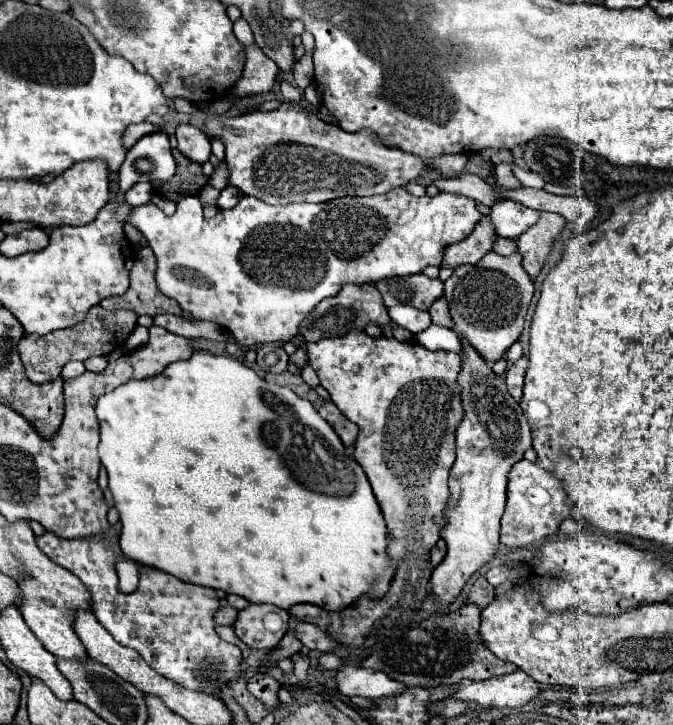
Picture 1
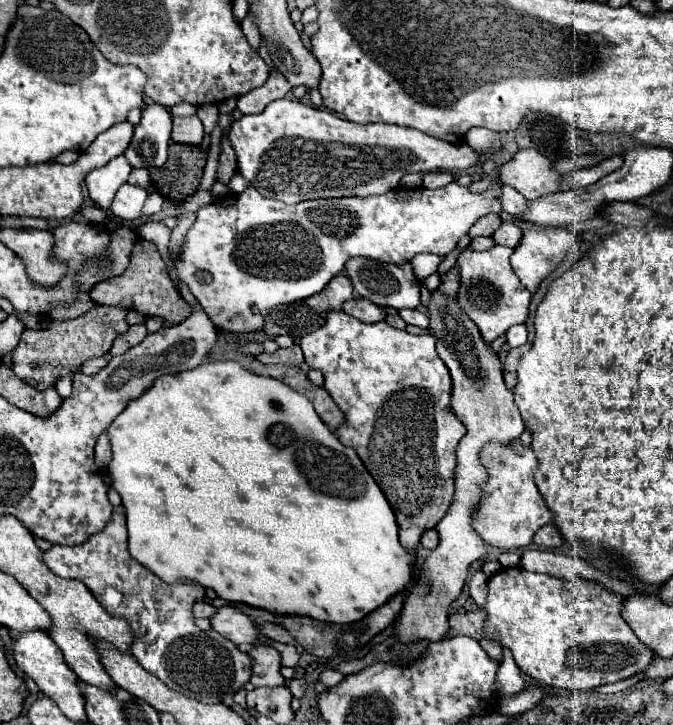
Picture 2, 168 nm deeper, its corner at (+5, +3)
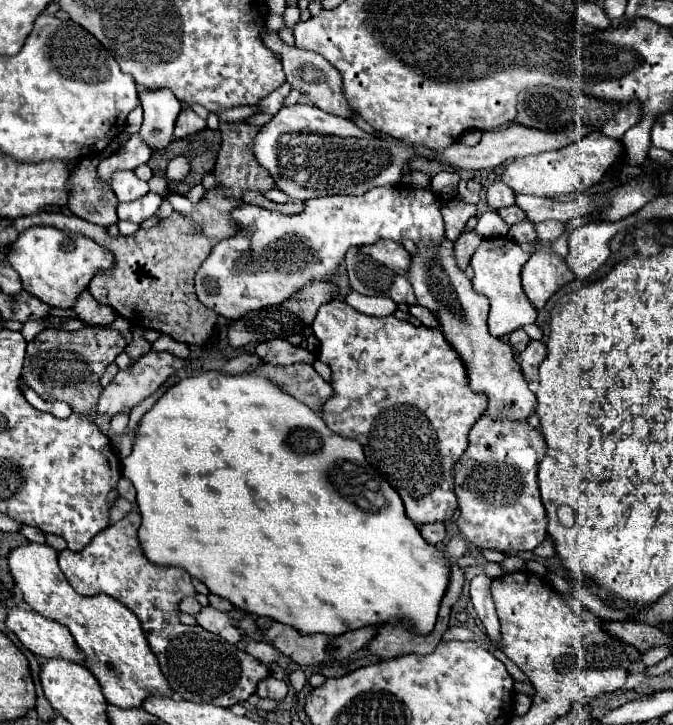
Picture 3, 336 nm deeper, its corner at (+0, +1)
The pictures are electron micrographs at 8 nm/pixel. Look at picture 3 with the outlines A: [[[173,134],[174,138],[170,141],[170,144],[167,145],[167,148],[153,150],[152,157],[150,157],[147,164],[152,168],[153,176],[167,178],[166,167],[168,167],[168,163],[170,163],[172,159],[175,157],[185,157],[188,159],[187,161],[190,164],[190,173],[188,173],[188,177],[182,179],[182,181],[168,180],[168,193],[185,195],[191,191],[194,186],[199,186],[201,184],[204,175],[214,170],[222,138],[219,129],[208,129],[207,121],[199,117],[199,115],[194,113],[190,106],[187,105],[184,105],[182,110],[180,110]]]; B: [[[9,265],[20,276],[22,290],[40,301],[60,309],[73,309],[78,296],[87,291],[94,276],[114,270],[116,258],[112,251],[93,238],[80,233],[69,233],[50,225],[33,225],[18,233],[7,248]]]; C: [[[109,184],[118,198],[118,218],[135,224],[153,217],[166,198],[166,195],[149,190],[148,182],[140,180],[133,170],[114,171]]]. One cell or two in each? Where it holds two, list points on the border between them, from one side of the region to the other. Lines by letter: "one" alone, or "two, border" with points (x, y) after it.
A: two, border (206, 127), (192, 134), (174, 138)
B: one
C: two, border (148, 189), (139, 199), (119, 202)

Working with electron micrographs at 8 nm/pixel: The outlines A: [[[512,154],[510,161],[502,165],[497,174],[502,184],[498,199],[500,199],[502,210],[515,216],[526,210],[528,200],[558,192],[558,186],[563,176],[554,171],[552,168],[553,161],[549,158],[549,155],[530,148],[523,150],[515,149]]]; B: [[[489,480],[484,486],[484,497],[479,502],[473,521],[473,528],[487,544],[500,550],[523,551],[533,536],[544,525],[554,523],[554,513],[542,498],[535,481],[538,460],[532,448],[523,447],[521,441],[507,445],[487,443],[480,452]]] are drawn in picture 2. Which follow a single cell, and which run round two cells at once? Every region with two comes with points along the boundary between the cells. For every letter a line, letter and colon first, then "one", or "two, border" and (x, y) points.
A: two, border (502, 184), (512, 186), (528, 199)
B: one

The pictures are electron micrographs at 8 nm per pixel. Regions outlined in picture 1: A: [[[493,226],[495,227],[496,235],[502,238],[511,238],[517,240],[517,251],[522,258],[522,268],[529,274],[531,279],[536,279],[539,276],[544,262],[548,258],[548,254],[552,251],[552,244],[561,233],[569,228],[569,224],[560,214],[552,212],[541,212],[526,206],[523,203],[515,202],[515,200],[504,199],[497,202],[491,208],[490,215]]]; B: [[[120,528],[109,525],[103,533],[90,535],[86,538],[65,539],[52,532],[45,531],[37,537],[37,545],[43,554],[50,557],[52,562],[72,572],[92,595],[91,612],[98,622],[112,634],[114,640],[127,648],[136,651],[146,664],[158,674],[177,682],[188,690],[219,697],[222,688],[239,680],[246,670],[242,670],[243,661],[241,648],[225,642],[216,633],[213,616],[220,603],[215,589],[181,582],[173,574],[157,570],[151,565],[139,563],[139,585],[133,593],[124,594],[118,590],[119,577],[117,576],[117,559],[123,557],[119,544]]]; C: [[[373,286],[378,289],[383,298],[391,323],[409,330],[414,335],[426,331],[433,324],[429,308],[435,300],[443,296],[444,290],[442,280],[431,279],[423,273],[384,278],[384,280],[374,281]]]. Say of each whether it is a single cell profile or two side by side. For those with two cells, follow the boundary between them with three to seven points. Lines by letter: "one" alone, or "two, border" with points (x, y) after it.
A: two, border (541, 212), (538, 220), (528, 227), (517, 239)
B: one
C: two, border (388, 309), (394, 305), (406, 303), (419, 309), (428, 310)

